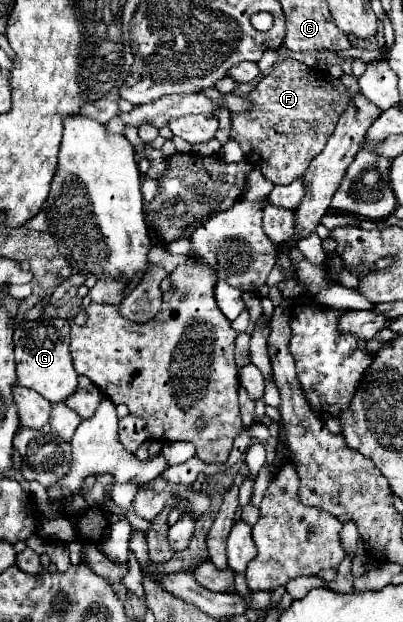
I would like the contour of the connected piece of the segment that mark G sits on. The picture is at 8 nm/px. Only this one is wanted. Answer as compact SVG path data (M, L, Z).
M40 316L22 326L16 344L16 374L20 386L36 390L48 402L64 402L78 390L78 374L70 356L70 324L64 318Z

